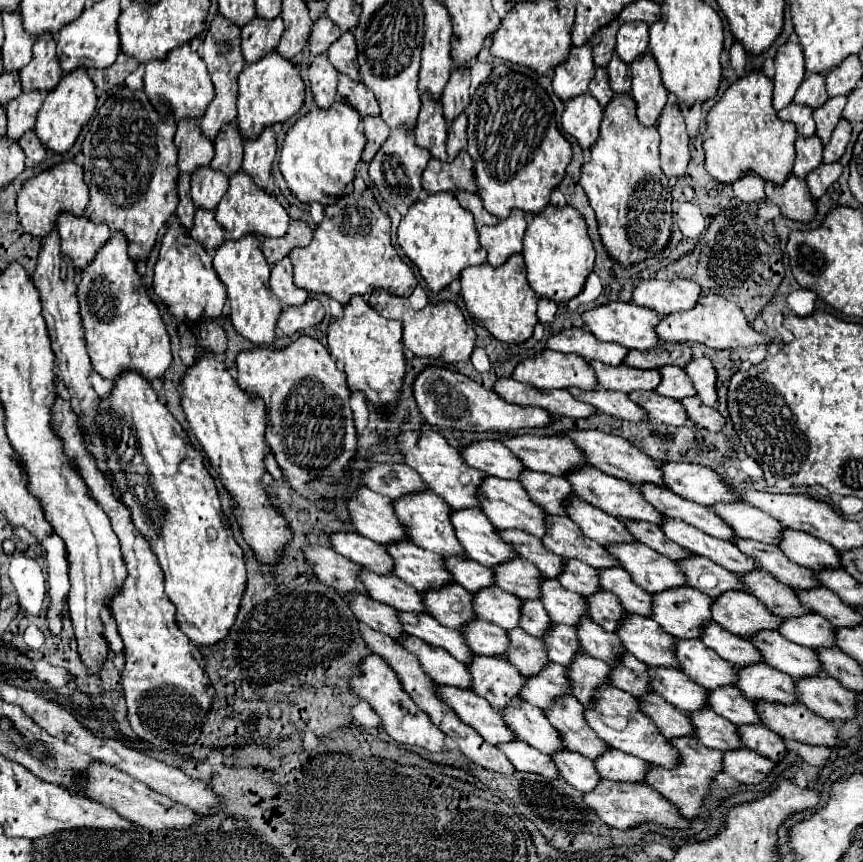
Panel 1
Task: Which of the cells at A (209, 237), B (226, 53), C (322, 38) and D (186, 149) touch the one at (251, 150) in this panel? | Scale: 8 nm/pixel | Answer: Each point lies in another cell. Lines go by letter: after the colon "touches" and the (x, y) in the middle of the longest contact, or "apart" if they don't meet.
A: apart
B: apart
C: apart
D: apart

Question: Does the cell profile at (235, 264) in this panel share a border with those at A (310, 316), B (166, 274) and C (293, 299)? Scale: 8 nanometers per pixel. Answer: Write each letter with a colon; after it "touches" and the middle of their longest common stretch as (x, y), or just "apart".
A: touches (277, 321)
B: touches (217, 275)
C: touches (271, 289)

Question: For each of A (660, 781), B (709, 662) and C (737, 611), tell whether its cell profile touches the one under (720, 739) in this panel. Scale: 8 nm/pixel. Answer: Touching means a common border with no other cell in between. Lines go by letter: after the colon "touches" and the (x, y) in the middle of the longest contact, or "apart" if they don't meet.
A: touches (706, 745)
B: apart
C: apart

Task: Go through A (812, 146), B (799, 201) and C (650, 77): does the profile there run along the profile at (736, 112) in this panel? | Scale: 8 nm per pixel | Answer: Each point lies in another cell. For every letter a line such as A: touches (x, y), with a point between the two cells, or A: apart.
A: touches (794, 154)
B: touches (778, 184)
C: apart

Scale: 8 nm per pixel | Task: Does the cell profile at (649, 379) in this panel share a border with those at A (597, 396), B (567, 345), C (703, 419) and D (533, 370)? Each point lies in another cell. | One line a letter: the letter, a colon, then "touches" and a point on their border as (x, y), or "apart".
A: touches (612, 390)
B: touches (605, 363)
C: apart
D: touches (593, 373)

